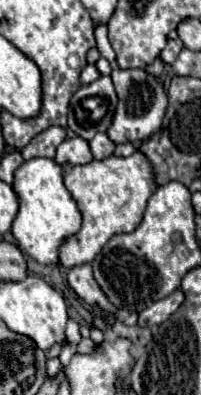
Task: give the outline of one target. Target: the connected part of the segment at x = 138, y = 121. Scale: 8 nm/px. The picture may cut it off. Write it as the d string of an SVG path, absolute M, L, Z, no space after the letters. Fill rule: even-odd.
M98 25L94 29L98 51L112 65L112 81L114 81L114 87L116 87L116 93L118 93L118 109L116 109L114 121L112 121L112 125L108 129L108 137L114 143L128 143L128 141L130 143L140 143L140 141L148 139L152 133L156 133L160 129L164 113L166 113L168 99L166 99L166 93L164 93L162 85L158 83L158 79L152 77L152 75L148 75L144 69L120 71L116 67L116 55L114 55L114 49L110 47L110 43L108 43L106 33L108 33L108 29L104 25Z

